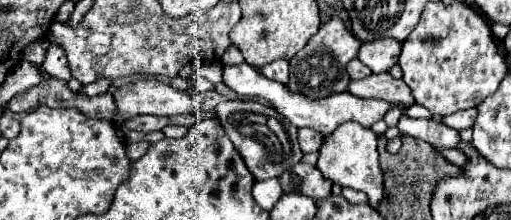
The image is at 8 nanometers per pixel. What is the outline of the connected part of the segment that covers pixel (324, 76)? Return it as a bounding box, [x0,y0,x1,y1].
[286,18,360,98]

